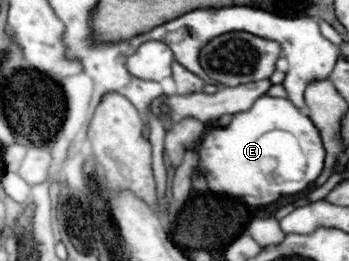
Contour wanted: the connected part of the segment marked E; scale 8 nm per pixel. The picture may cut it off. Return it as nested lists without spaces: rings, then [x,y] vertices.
[[[261,96],[251,110],[239,112],[233,116],[231,124],[225,128],[209,128],[203,134],[203,140],[197,146],[201,162],[209,162],[207,184],[209,188],[217,188],[221,194],[229,194],[241,198],[249,206],[267,206],[275,202],[279,196],[305,192],[323,170],[325,148],[321,142],[321,134],[317,126],[305,116],[289,98],[271,98]]]

